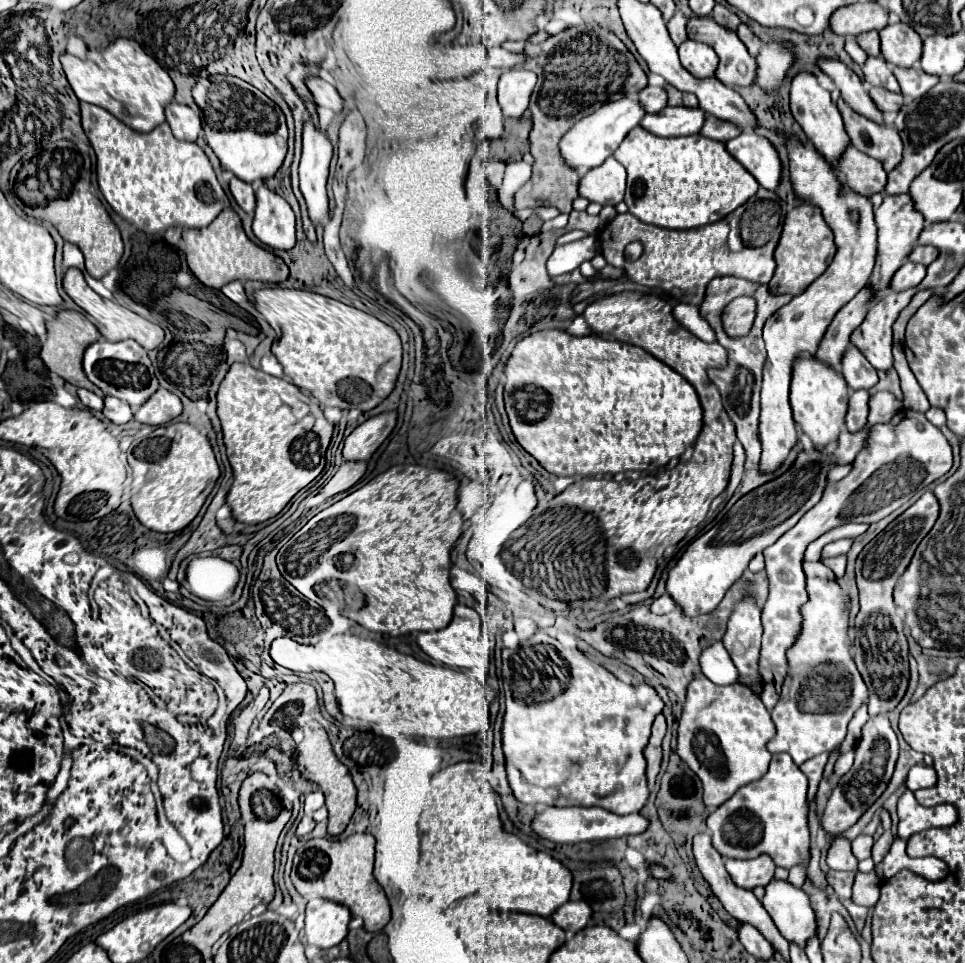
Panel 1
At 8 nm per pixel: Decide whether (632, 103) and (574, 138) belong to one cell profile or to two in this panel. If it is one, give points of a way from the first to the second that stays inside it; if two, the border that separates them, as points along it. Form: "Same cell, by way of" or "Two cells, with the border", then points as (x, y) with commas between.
Same cell, by way of (589, 134)

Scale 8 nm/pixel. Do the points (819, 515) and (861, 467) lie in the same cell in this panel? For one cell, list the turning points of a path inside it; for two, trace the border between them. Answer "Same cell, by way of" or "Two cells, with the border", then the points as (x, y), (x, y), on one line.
Same cell, by way of (841, 493)

